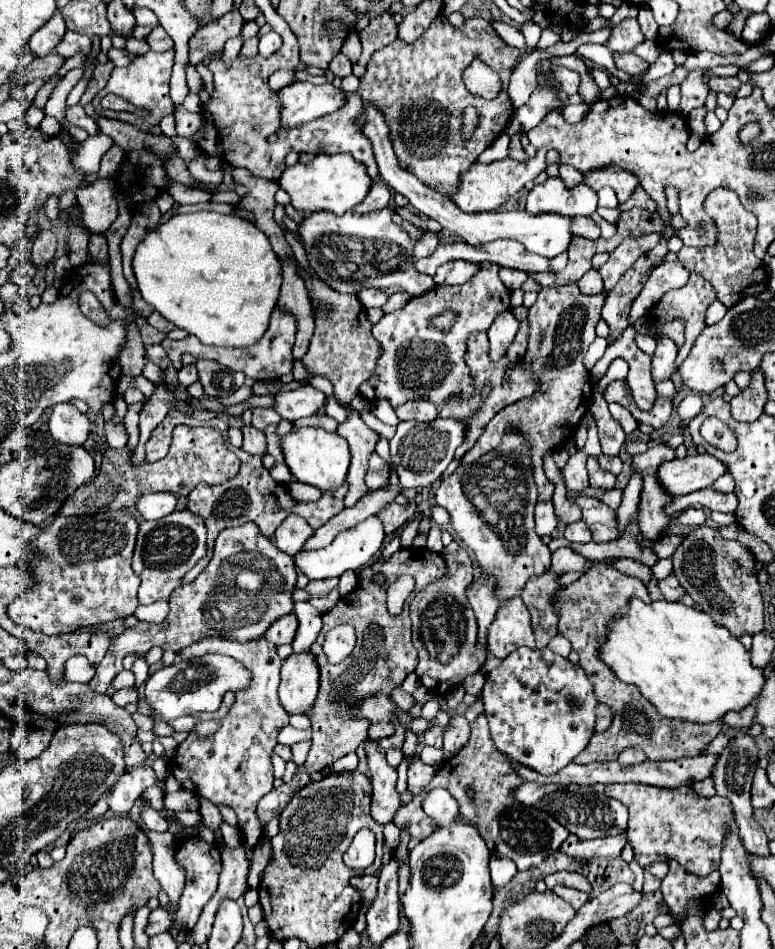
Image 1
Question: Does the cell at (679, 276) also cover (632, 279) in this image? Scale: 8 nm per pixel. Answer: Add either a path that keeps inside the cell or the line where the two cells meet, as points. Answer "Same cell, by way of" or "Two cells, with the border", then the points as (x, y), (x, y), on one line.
Two cells, with the border (630, 325), (628, 319), (636, 295), (639, 295), (640, 291), (644, 288), (644, 283), (647, 283), (651, 272), (665, 261)

